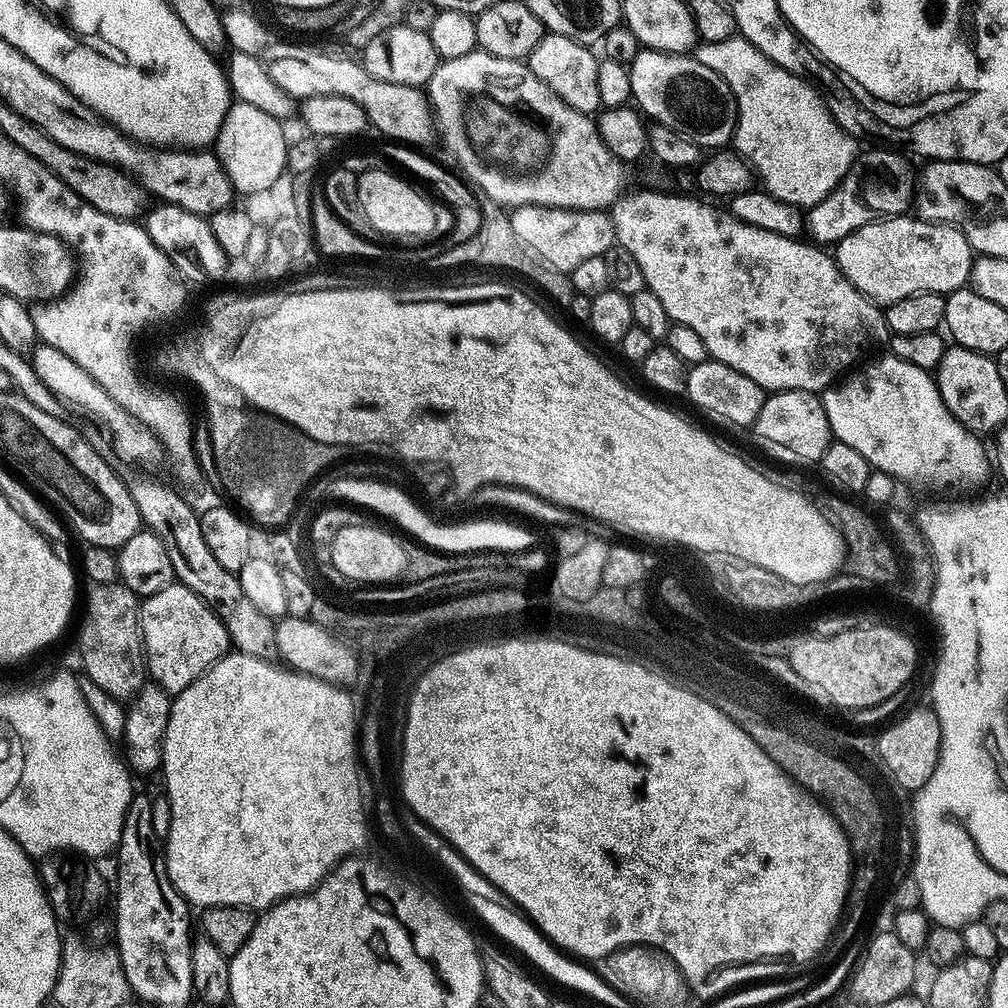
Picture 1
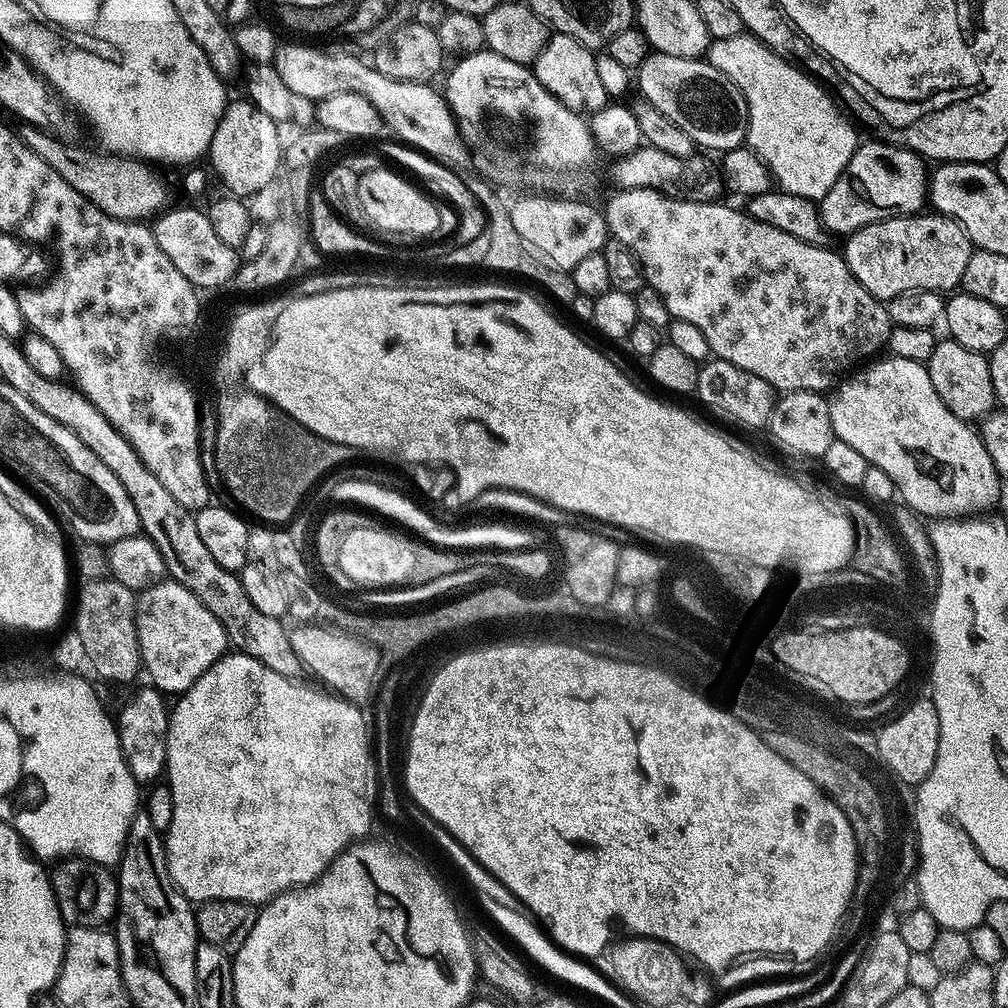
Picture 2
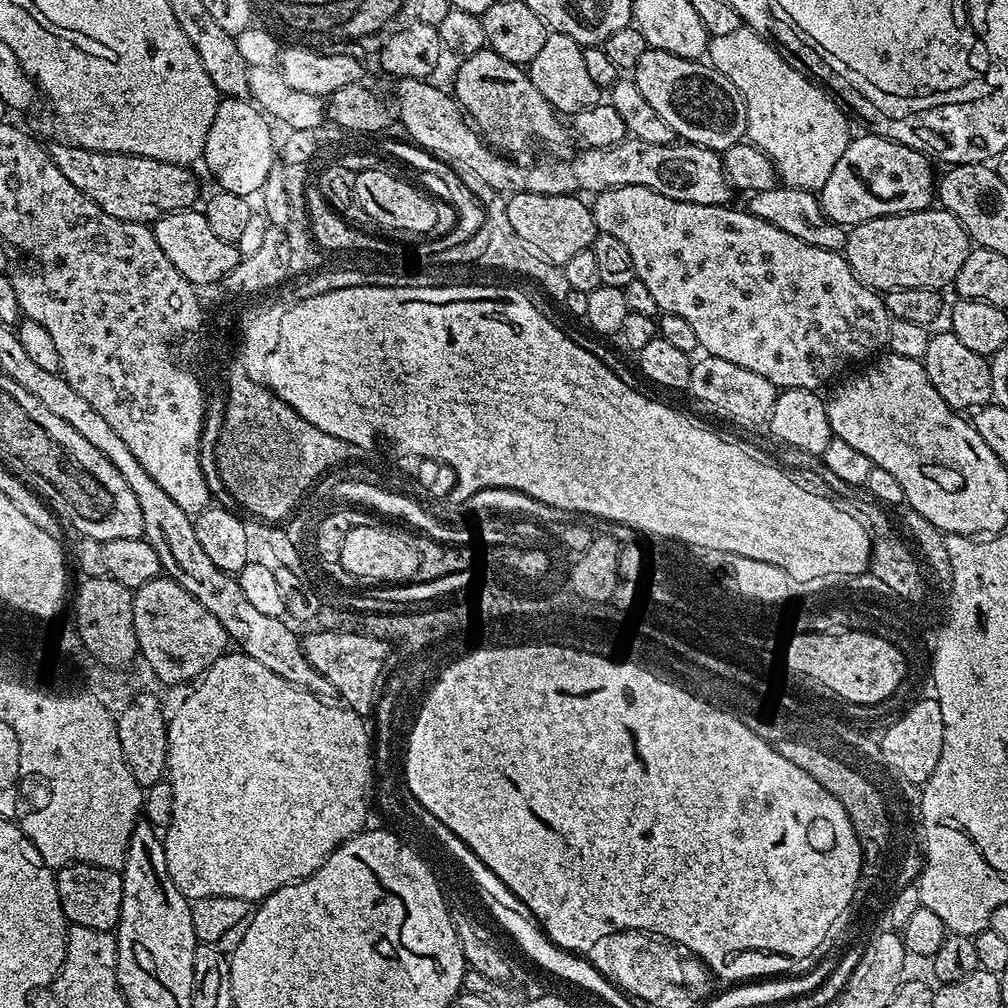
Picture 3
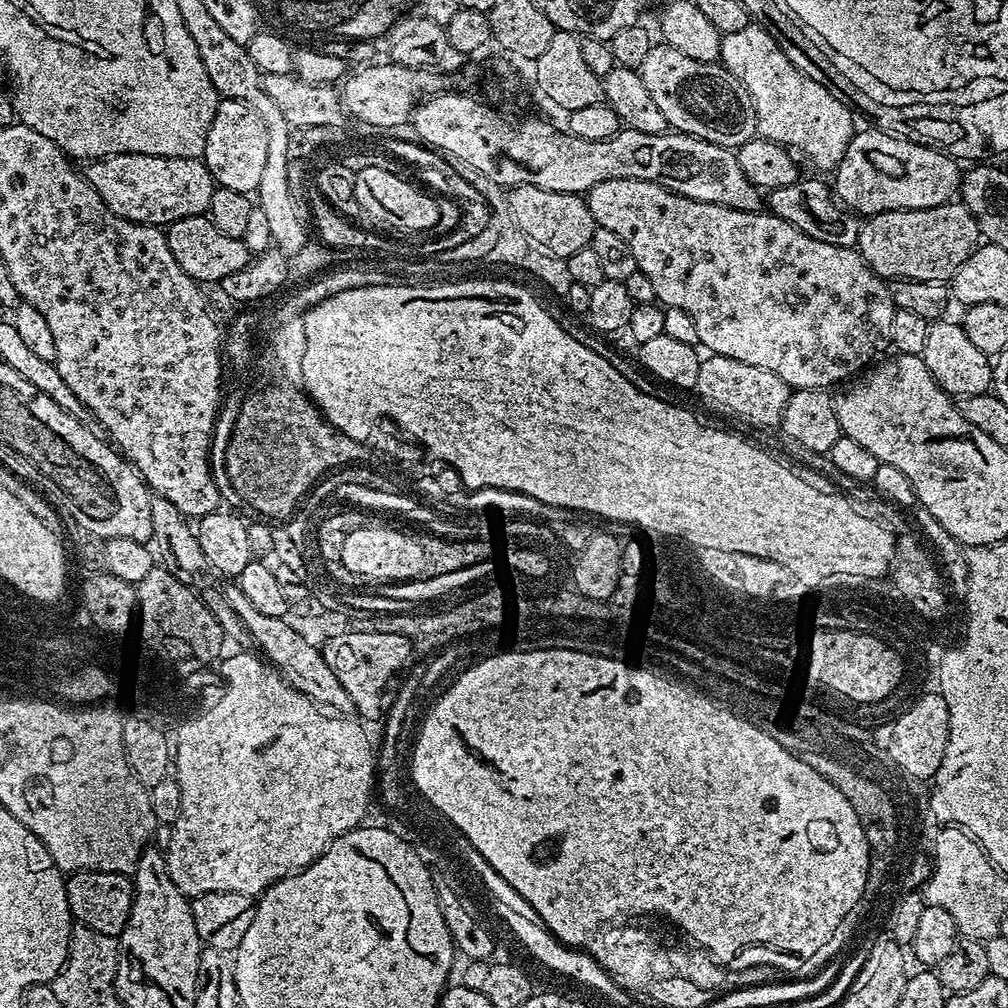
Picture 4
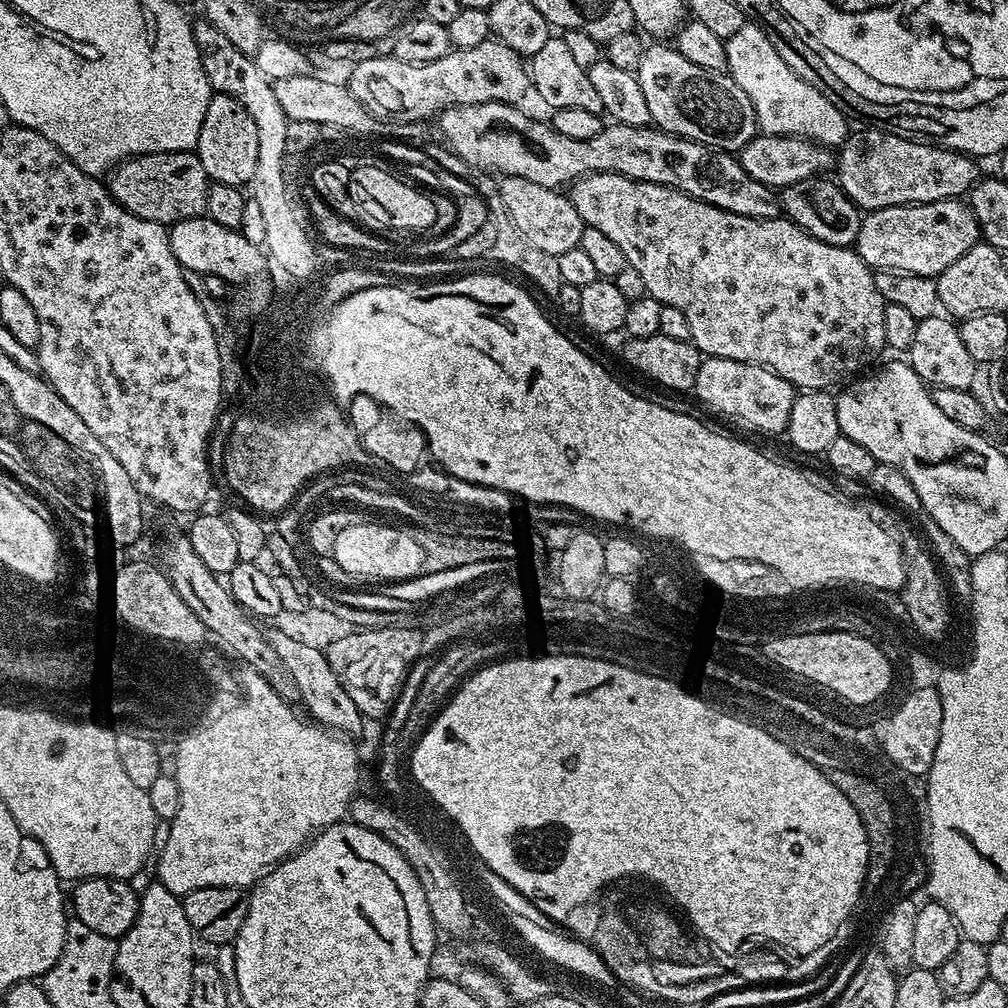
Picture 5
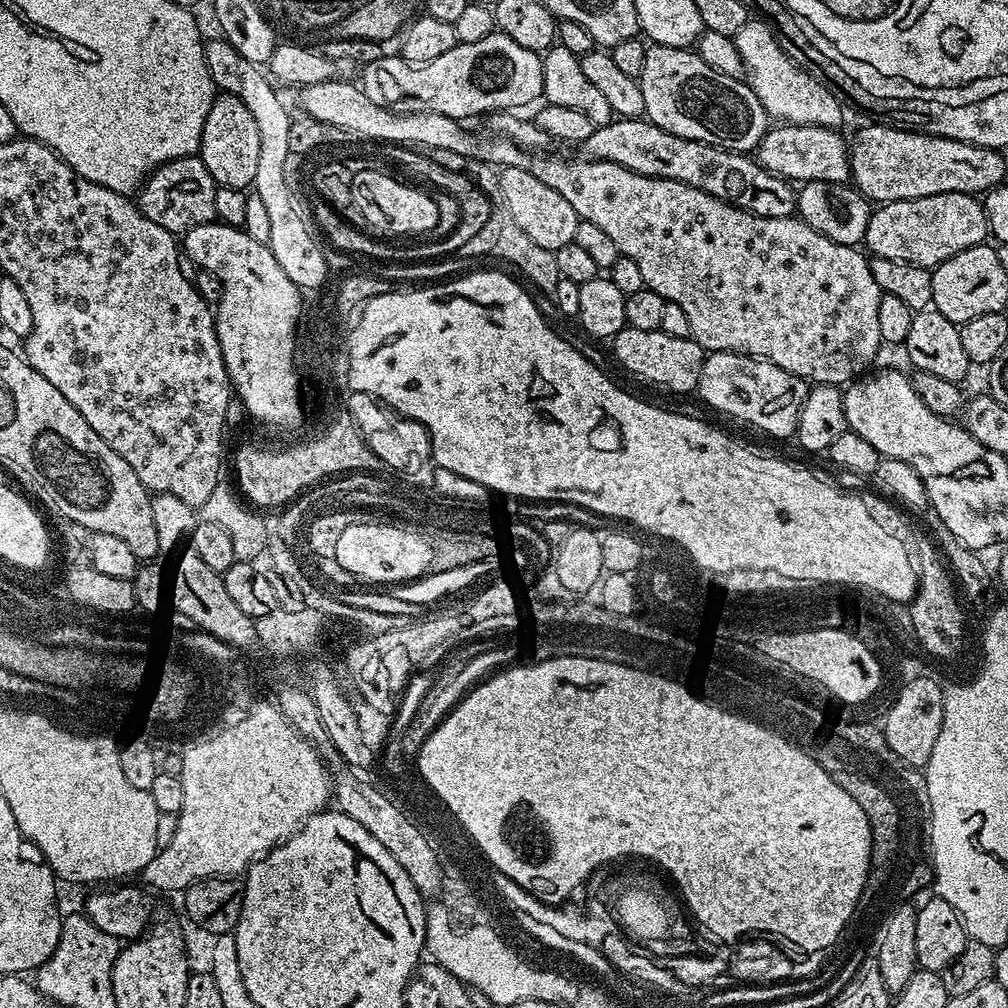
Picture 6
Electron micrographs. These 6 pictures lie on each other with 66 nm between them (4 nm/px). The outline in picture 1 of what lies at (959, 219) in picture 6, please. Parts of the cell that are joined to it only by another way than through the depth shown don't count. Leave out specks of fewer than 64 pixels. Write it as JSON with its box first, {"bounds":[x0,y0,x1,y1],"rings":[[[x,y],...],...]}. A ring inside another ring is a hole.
{"bounds":[834,214,974,306],"rings":[[[901,214],[870,220],[861,228],[856,228],[835,245],[834,259],[840,268],[840,273],[863,296],[867,296],[881,306],[887,306],[910,294],[919,292],[947,294],[965,287],[972,275],[974,253],[964,235],[951,224],[932,224],[929,220],[919,219],[912,214]]]}

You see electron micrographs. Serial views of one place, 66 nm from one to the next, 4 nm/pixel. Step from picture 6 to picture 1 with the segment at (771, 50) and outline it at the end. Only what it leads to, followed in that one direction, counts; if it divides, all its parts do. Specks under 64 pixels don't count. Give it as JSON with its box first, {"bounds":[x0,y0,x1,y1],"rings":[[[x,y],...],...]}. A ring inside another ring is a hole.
{"bounds":[694,34,857,206],"rings":[[[733,34],[722,42],[697,43],[694,55],[702,66],[710,66],[710,70],[714,70],[714,74],[721,76],[730,86],[732,98],[736,101],[734,148],[754,169],[759,183],[760,180],[764,183],[761,184],[763,191],[787,204],[811,206],[825,200],[837,184],[853,171],[857,137],[841,128],[835,115],[829,112],[825,97],[803,75],[778,66],[739,34]]]}

